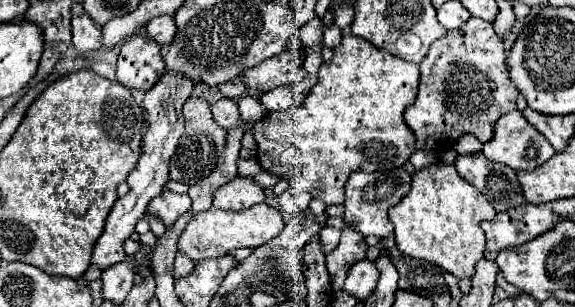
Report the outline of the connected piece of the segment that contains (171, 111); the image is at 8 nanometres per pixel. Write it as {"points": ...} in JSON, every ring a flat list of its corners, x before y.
{"points":[[168,71,162,75,162,79,158,81,158,85,154,85,154,89,146,91,142,107,146,111,146,133,144,133,144,141,142,141,142,157,136,165,136,169,130,173,128,183,132,187,132,191,126,197,120,197,114,205,114,209,110,211,108,219,106,219,106,227,104,233,100,235,100,239,96,241,94,253,92,253,92,265,96,265,100,271,122,263,126,259,124,253,124,241,134,233,134,225,138,219,144,217,146,213,146,205,162,191,164,183,168,181,168,167,170,167,170,157,174,155,176,147,178,147,178,139,184,133,184,115,182,115,182,105,190,99,192,91,194,91,196,83,180,73]]}

